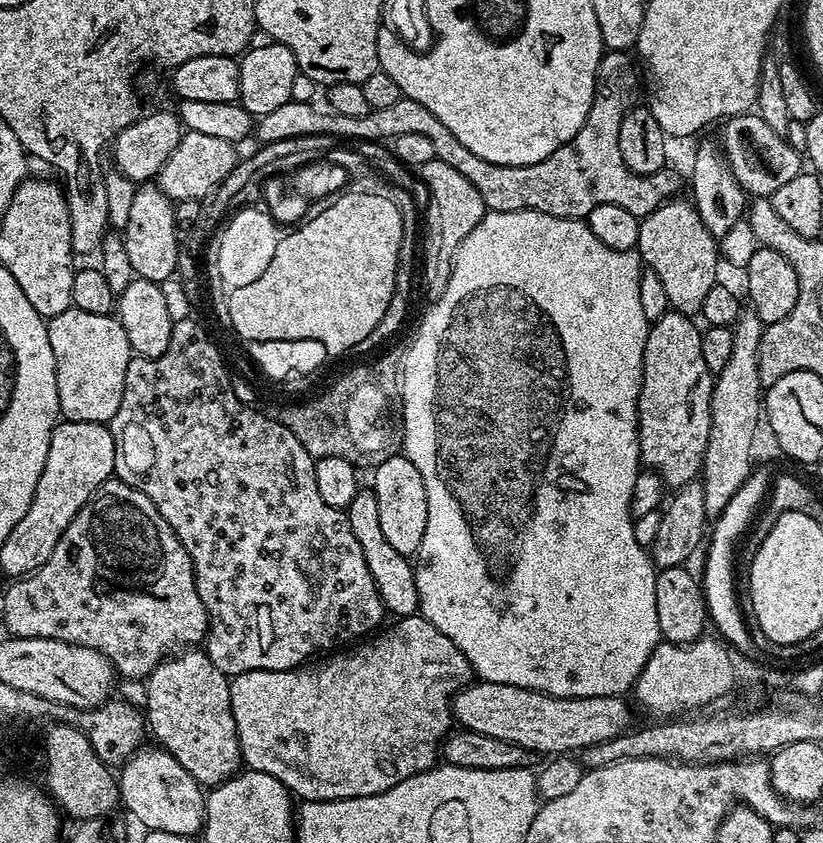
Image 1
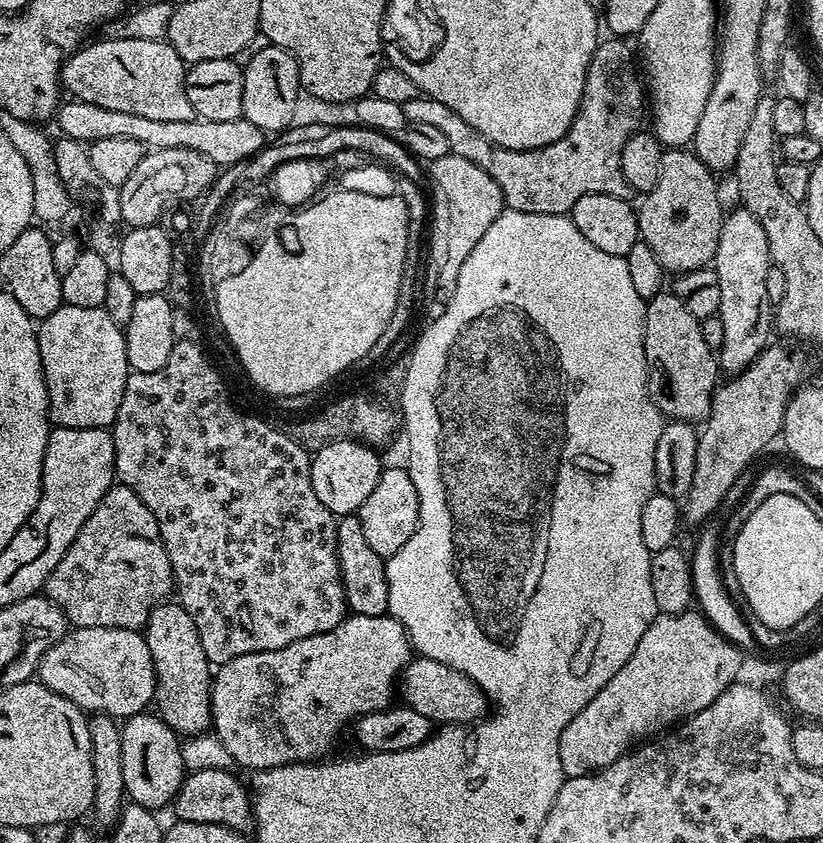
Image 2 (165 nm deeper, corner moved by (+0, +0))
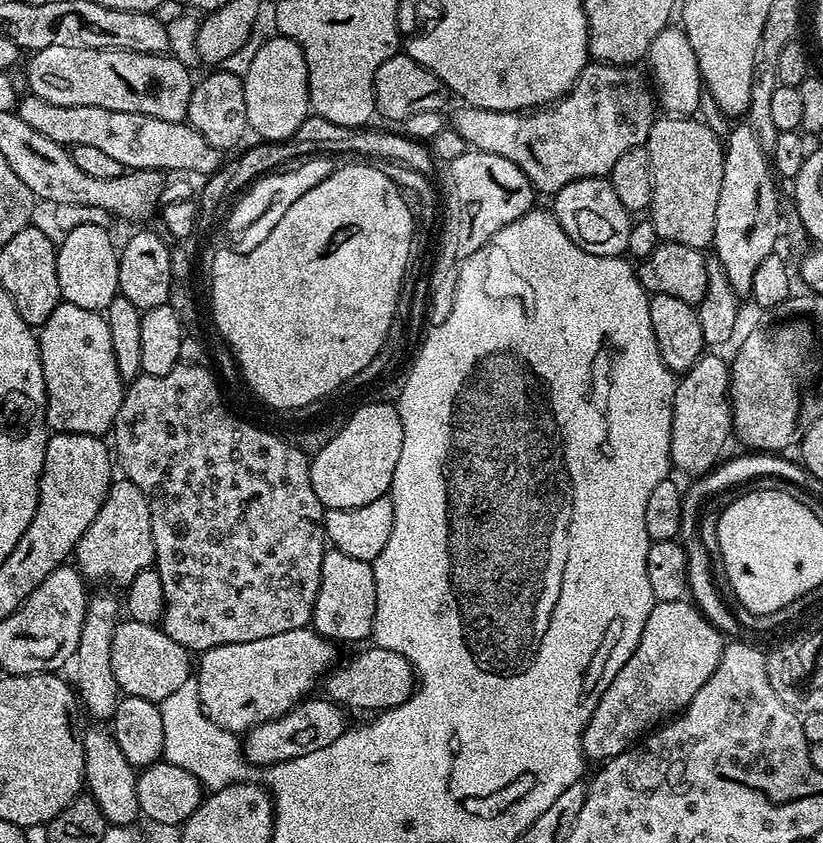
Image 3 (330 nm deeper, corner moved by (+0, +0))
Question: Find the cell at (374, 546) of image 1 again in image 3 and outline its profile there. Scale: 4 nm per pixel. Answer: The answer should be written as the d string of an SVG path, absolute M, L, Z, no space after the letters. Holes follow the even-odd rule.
M335 550L325 551L322 558L322 576L318 596L312 610L311 627L316 633L333 642L340 640L368 640L372 634L378 590L374 582L374 570L367 560L350 558Z

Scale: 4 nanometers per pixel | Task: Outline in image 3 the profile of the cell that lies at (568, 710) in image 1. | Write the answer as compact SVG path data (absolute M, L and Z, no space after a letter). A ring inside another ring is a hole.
M369 646L365 652L358 653L349 664L342 664L333 667L332 671L328 673L326 679L323 681L322 689L324 688L323 695L331 700L332 703L347 706L349 709L351 709L350 707L372 708L371 710L383 710L385 708L397 709L402 702L406 702L412 697L412 693L418 683L410 661L394 650Z

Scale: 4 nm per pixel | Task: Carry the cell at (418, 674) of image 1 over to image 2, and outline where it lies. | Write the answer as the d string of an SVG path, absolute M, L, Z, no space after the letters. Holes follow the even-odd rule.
M348 614L341 624L334 626L334 630L326 630L326 634L310 634L310 638L298 638L298 642L290 642L282 650L266 650L254 654L242 654L235 656L230 662L219 665L215 669L212 678L212 728L214 734L226 746L226 754L230 754L233 765L248 768L247 770L259 770L273 768L274 766L286 766L301 762L312 762L323 757L324 752L336 740L344 720L351 721L357 716L365 716L367 712L377 712L380 708L389 707L388 691L397 687L398 681L408 661L413 659L414 649L408 641L408 631L401 624L387 614L383 616L371 616L370 614Z

